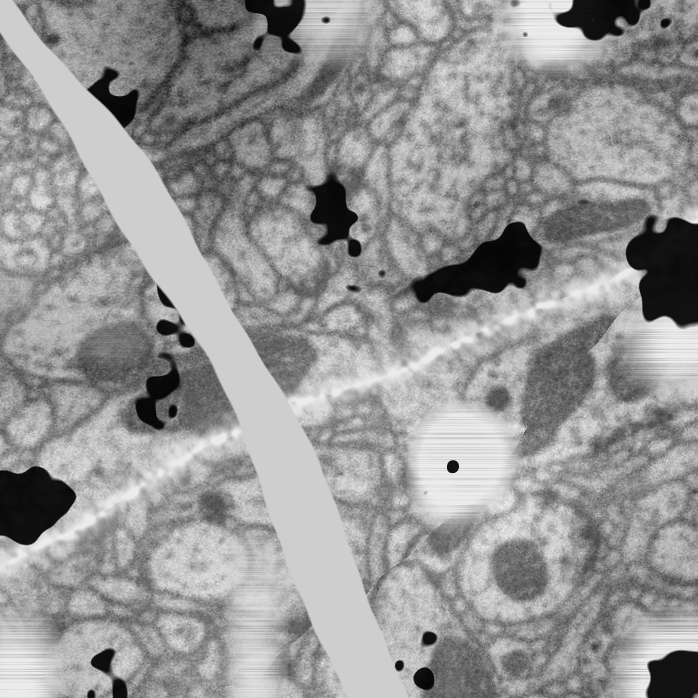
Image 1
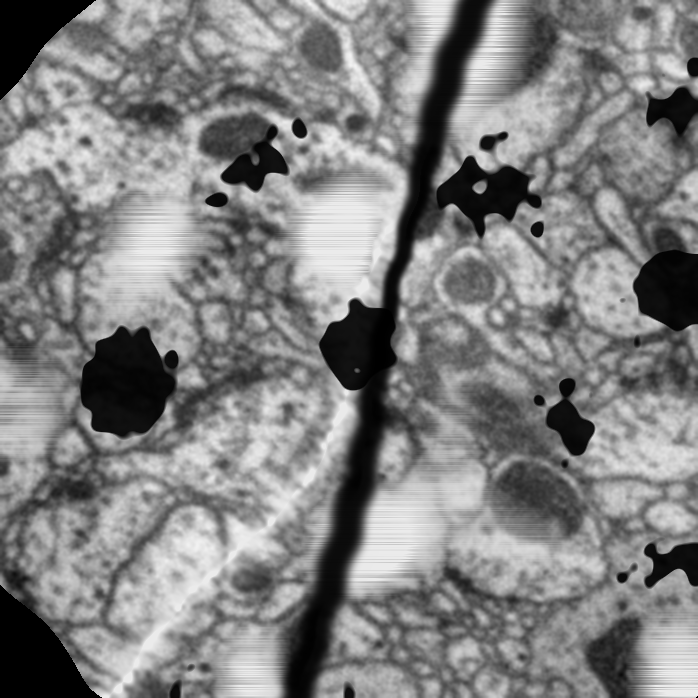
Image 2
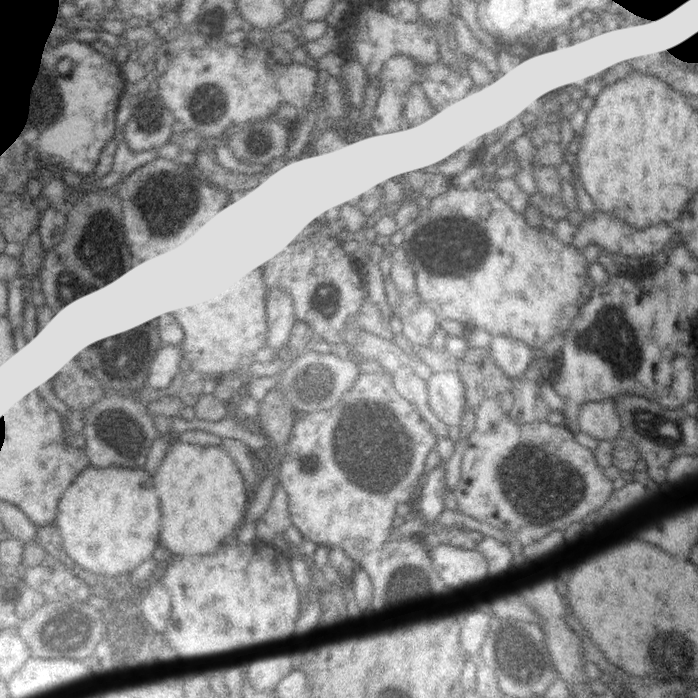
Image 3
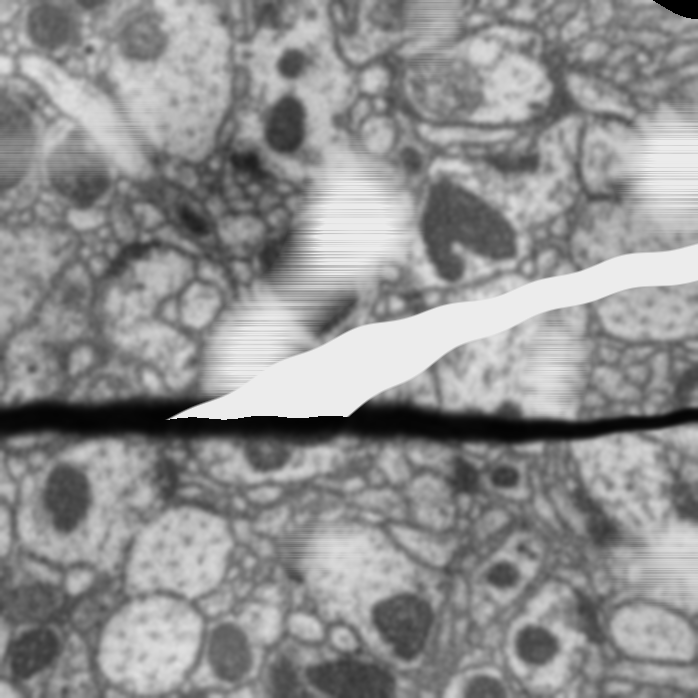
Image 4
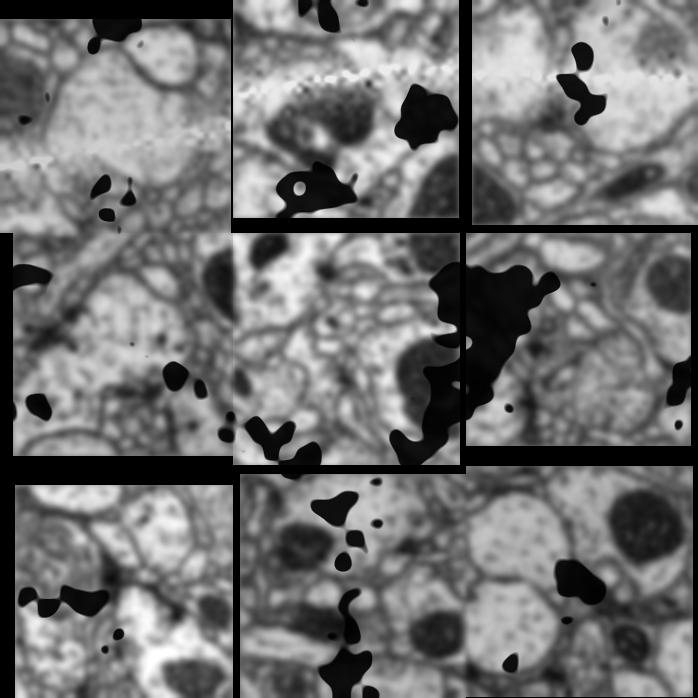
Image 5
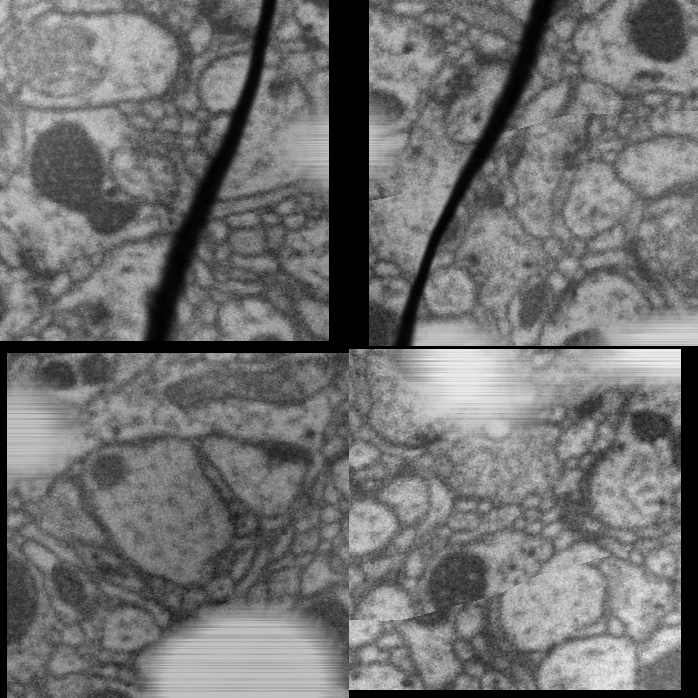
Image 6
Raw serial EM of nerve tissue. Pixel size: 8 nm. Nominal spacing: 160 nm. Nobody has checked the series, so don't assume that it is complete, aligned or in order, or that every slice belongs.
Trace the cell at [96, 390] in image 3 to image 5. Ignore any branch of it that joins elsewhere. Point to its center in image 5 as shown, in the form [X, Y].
[390, 689]

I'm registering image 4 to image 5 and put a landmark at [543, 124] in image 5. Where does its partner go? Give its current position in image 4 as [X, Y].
[262, 163]

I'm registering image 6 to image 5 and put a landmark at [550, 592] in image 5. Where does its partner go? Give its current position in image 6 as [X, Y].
[528, 648]

